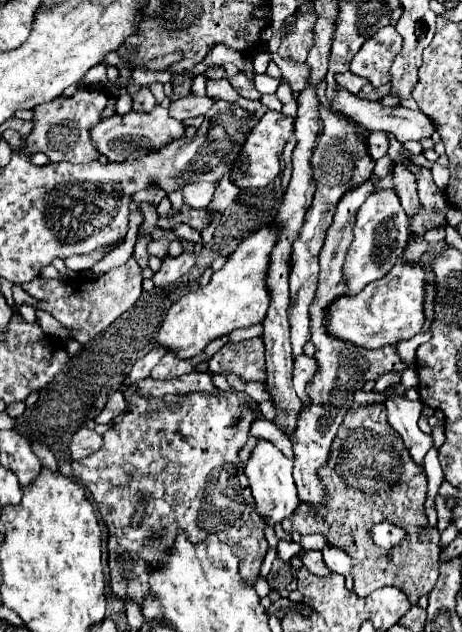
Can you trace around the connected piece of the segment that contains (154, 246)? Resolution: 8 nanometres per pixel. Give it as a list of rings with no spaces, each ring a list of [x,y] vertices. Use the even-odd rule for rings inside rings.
[[[164,237],[159,240],[152,240],[147,245],[147,251],[150,255],[163,260],[168,255],[169,244],[170,242]]]

